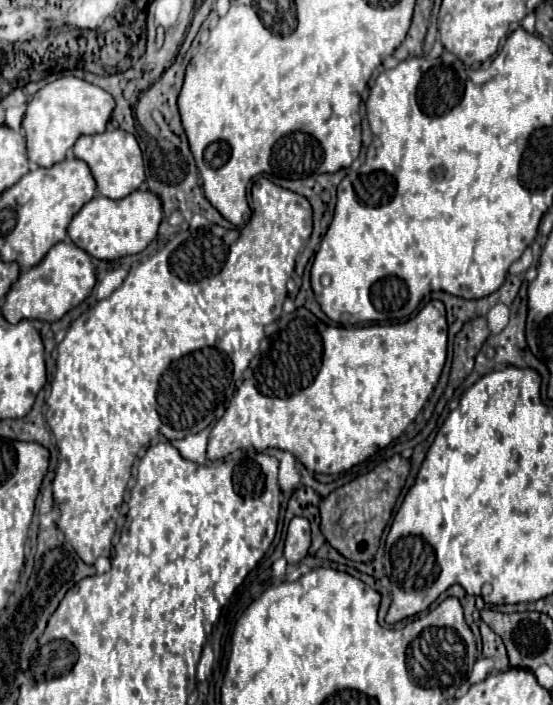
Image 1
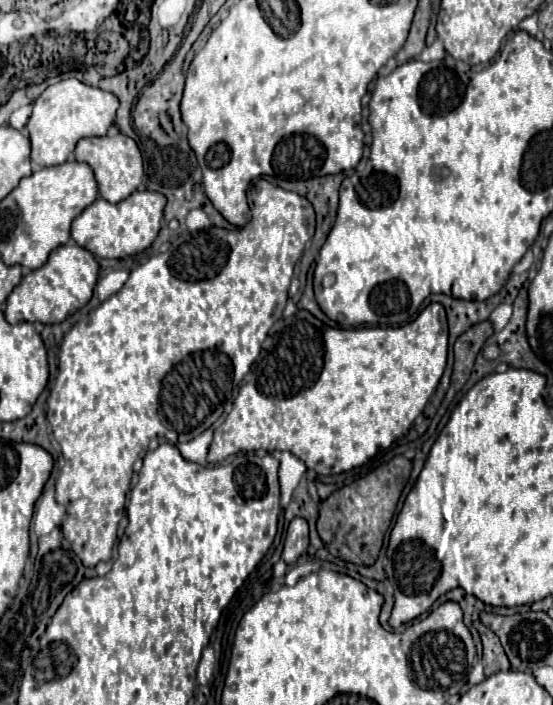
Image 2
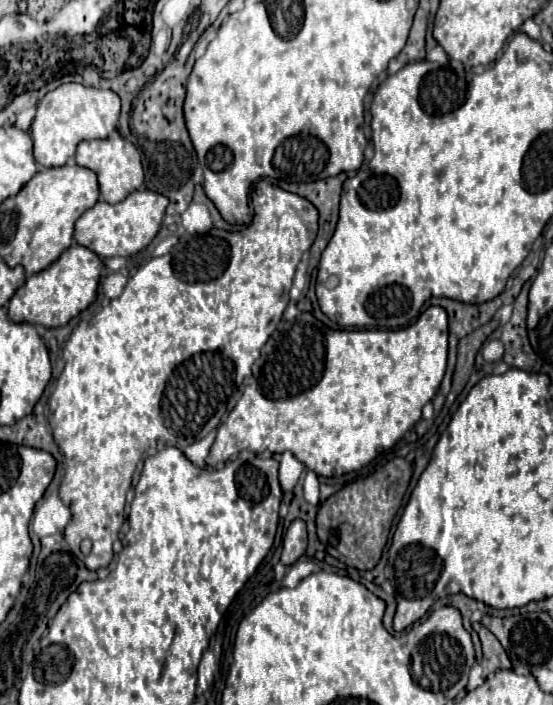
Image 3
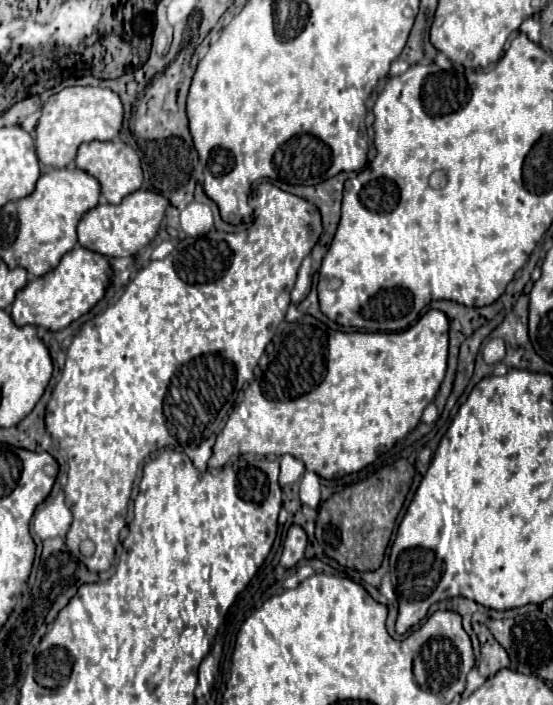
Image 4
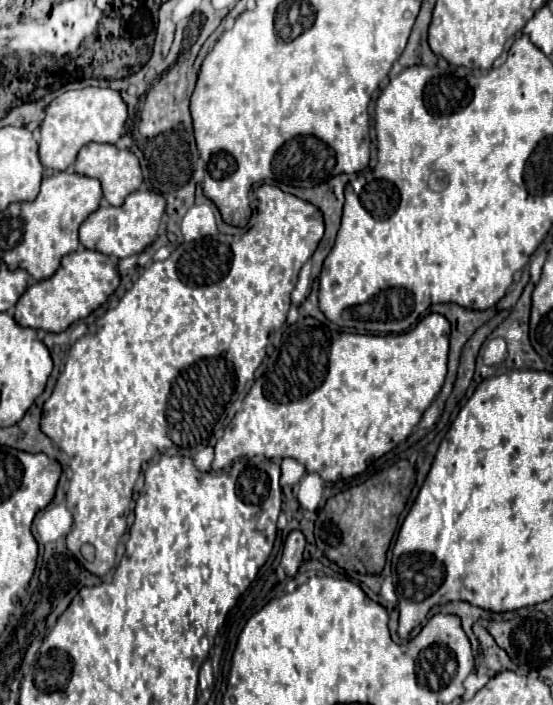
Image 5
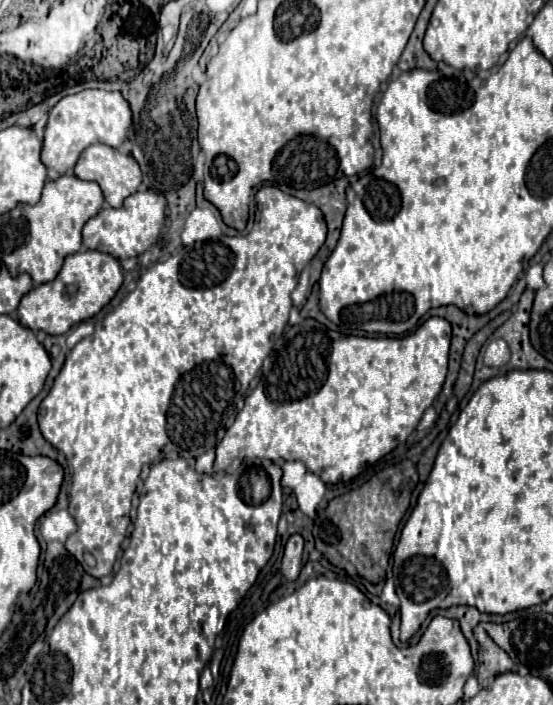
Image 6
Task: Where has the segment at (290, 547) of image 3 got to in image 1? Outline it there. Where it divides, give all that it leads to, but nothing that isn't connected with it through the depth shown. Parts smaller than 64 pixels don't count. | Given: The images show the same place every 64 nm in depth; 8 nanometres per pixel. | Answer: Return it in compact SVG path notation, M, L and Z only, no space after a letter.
M296 516L288 524L286 542L284 542L284 558L288 564L300 562L310 548L310 524L306 518Z

